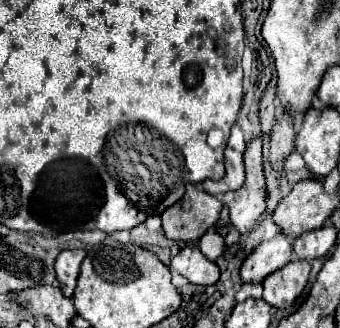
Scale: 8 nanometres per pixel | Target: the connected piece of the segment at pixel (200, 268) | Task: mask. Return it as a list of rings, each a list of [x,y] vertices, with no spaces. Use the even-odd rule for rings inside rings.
[[[186,246],[172,258],[172,270],[190,280],[190,284],[216,284],[220,278],[220,268],[216,262],[208,260],[198,246]]]

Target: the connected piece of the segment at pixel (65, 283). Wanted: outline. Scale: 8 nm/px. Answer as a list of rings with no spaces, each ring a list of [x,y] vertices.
[[[64,250],[56,258],[56,278],[60,282],[62,294],[68,298],[72,298],[72,292],[76,288],[76,278],[84,256],[86,256],[86,250]]]

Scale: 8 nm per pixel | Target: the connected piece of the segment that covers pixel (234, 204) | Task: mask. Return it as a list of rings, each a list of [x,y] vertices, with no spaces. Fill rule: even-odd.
[[[254,138],[246,144],[244,152],[246,162],[246,182],[236,192],[226,192],[222,202],[230,210],[230,222],[240,232],[246,234],[252,230],[256,220],[266,210],[266,186],[262,172],[262,138]]]

